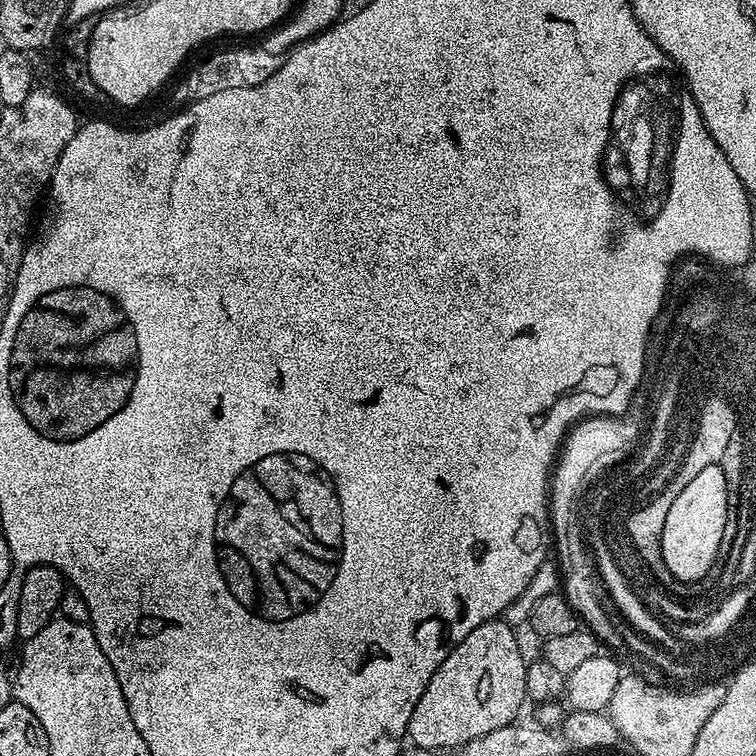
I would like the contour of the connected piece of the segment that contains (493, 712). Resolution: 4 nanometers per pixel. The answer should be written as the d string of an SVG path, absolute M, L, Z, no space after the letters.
M503 618L487 620L482 626L470 630L466 638L452 649L434 670L434 678L422 690L422 698L418 698L418 706L414 706L414 714L410 714L407 739L415 747L431 749L458 749L476 738L498 730L513 723L520 712L520 707L526 704L526 656L520 653L520 640L516 637L517 629Z

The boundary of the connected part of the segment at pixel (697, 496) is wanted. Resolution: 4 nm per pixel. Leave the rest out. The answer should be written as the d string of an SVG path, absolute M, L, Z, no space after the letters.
M720 464L708 466L697 475L674 498L674 504L666 518L664 559L667 568L672 568L676 576L700 576L704 572L707 562L712 561L712 551L718 543L722 522L727 516L727 482L726 474Z

